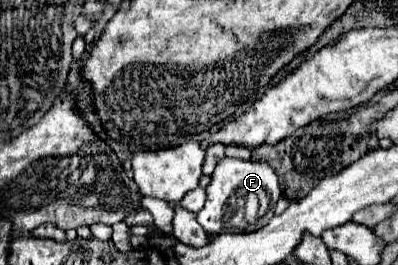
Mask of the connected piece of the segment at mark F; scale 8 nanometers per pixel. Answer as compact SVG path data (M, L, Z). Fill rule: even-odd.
M222 158L222 162L214 168L214 174L210 176L206 194L208 194L206 204L198 212L198 222L206 232L222 234L222 232L254 232L262 228L274 216L274 208L282 192L278 186L278 178L268 164L238 158ZM230 196L236 196L236 210L232 210L228 204Z

